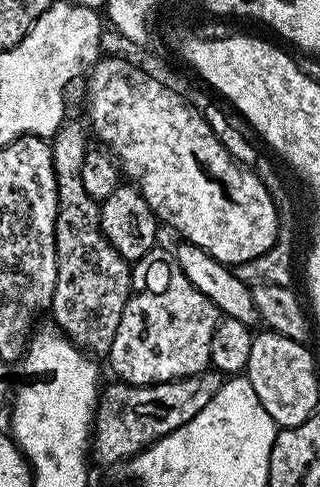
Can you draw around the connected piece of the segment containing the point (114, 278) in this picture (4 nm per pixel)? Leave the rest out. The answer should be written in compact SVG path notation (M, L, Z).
M62 123L51 140L53 169L57 175L57 277L51 317L58 324L54 325L62 336L82 352L101 358L111 350L111 342L115 342L115 330L119 330L123 310L129 301L131 264L109 245L108 238L101 233L98 201L83 190L83 182L79 178L79 169L87 151L86 129L69 123Z

